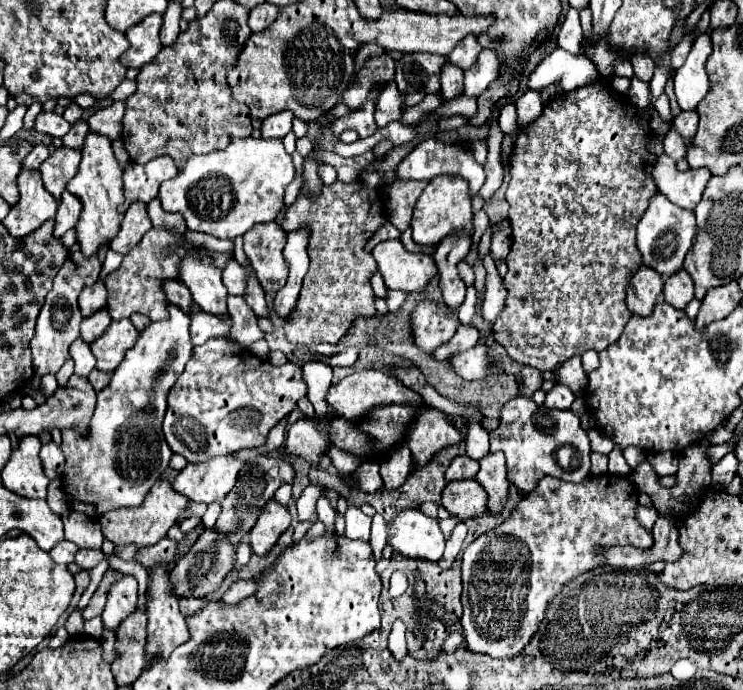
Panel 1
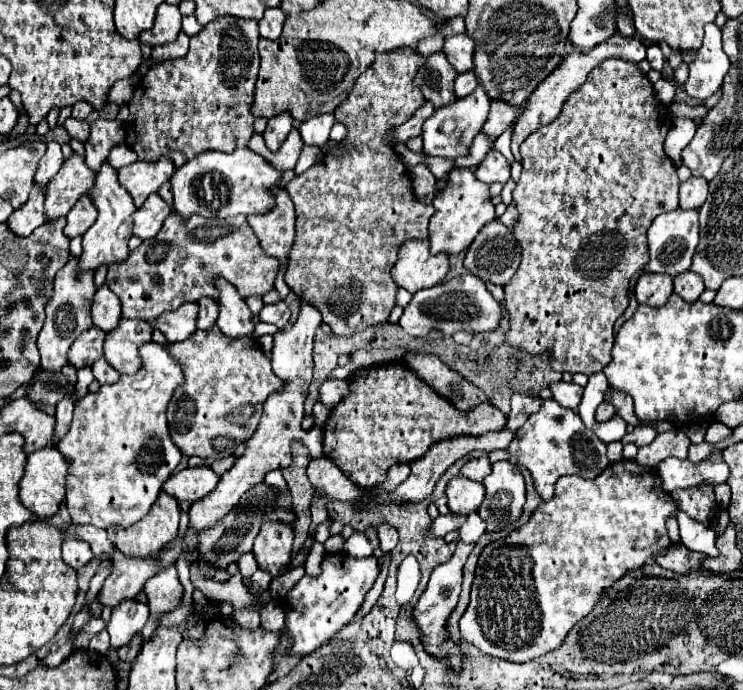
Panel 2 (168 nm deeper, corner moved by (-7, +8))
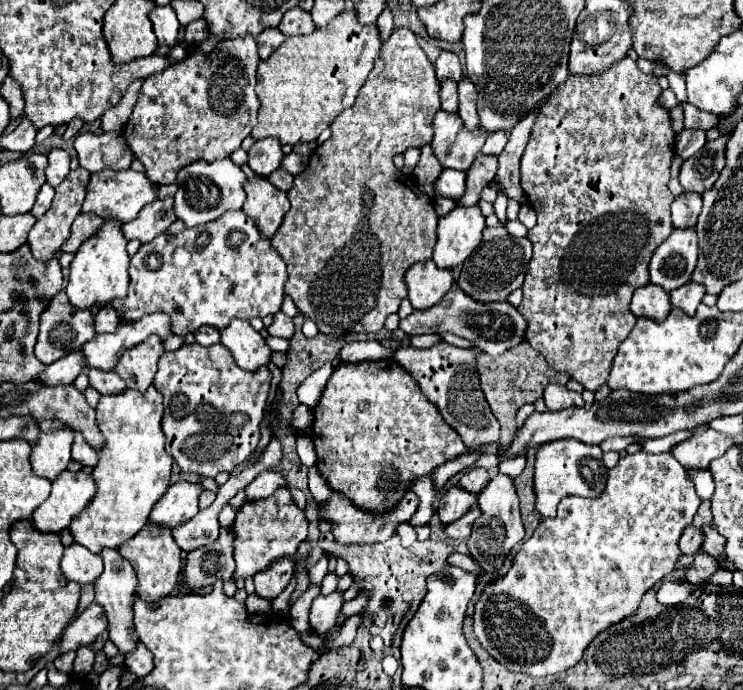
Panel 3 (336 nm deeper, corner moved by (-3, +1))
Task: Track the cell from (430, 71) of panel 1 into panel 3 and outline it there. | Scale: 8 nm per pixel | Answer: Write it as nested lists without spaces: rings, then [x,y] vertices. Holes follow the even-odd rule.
[[[444,80],[444,84],[440,84],[440,98],[444,112],[458,112],[458,90],[454,80]]]

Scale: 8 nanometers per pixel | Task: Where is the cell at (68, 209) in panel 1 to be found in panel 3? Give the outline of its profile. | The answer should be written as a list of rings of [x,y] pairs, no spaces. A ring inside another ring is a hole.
[[[78,214],[78,218],[72,224],[72,234],[68,238],[68,242],[64,244],[64,252],[72,252],[76,254],[76,250],[82,246],[84,240],[92,238],[102,226],[100,216],[90,216],[90,214]]]

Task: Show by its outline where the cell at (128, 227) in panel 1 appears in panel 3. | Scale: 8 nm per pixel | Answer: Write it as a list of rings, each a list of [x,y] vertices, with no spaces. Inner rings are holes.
[[[168,196],[164,200],[154,200],[146,204],[136,220],[122,224],[122,234],[126,240],[136,238],[140,242],[150,242],[158,234],[162,234],[174,220],[174,198]]]

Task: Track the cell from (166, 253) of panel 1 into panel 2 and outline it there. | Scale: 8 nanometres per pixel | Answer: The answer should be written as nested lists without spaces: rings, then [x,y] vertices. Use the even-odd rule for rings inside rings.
[[[172,213],[156,237],[142,241],[126,261],[118,261],[108,267],[106,283],[120,299],[124,319],[152,321],[164,311],[174,311],[204,295],[216,299],[216,289],[212,285],[216,275],[222,275],[236,285],[242,299],[264,295],[274,287],[276,269],[278,261],[264,253],[246,217],[220,221],[204,219],[200,215],[184,219]],[[180,251],[186,251],[186,255],[180,255]]]

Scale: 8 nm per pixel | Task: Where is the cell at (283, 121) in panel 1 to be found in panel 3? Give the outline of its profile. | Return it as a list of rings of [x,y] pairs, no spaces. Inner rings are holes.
[[[276,138],[256,140],[248,150],[248,166],[262,178],[268,178],[282,164],[282,144]]]

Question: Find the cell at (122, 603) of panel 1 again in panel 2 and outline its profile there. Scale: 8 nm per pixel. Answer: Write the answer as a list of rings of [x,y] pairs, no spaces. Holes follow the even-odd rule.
[[[124,599],[120,601],[110,617],[108,633],[110,633],[110,645],[122,647],[126,645],[138,631],[142,631],[144,623],[148,619],[148,605],[140,603],[138,599]]]

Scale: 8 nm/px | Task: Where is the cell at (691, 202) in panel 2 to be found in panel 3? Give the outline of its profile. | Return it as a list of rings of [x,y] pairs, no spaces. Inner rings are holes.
[[[682,194],[672,204],[672,222],[674,228],[694,228],[698,222],[698,214],[702,210],[702,196]]]

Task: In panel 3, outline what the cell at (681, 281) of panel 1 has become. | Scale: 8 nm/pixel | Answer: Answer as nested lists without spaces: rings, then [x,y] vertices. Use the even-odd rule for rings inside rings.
[[[688,282],[676,290],[670,292],[670,300],[674,308],[682,308],[688,316],[692,316],[698,308],[698,304],[702,302],[702,296],[706,294],[706,288],[702,284],[696,282]]]

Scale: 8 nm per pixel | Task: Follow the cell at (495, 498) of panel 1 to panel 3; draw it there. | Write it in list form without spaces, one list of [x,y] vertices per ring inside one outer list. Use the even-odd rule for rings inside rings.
[[[496,474],[490,484],[480,492],[478,496],[478,506],[482,510],[480,520],[476,520],[472,528],[472,536],[468,538],[468,550],[470,556],[480,564],[482,572],[492,572],[500,568],[508,556],[508,552],[524,538],[524,526],[520,520],[520,500],[514,490],[512,478],[504,474]]]

